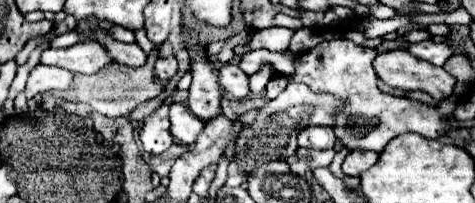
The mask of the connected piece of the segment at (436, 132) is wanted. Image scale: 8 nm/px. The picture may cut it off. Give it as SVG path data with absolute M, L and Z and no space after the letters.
M349 39L321 41L313 49L299 53L295 57L295 75L289 81L307 83L311 91L331 93L337 99L343 99L343 109L335 119L335 135L347 149L371 149L381 153L385 145L405 133L419 133L427 139L439 139L445 135L447 127L443 119L453 113L457 101L445 99L439 107L429 107L413 99L393 97L377 87L377 73L373 69L373 59L377 51L361 47Z

